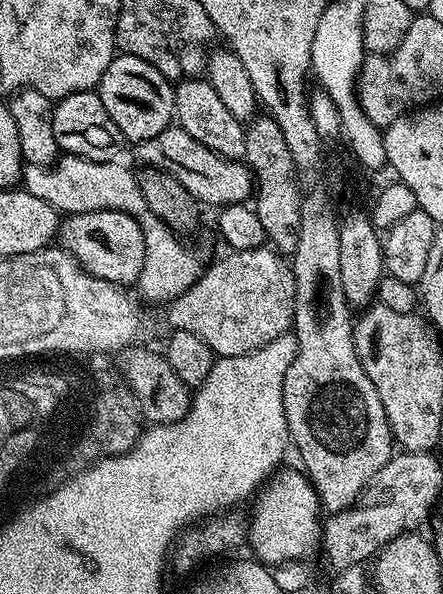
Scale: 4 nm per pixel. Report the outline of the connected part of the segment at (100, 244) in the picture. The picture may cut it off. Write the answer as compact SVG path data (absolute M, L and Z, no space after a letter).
M109 209L73 213L61 220L58 241L91 277L106 279L121 287L132 287L139 282L146 247L142 227L130 215Z

